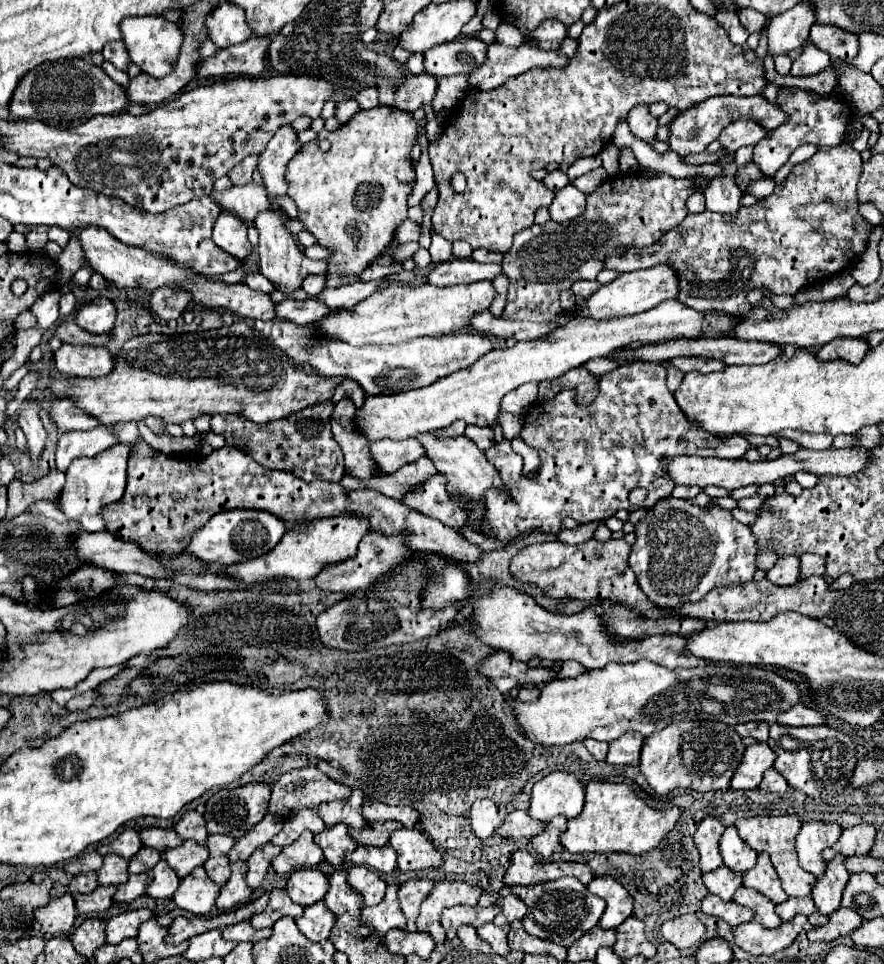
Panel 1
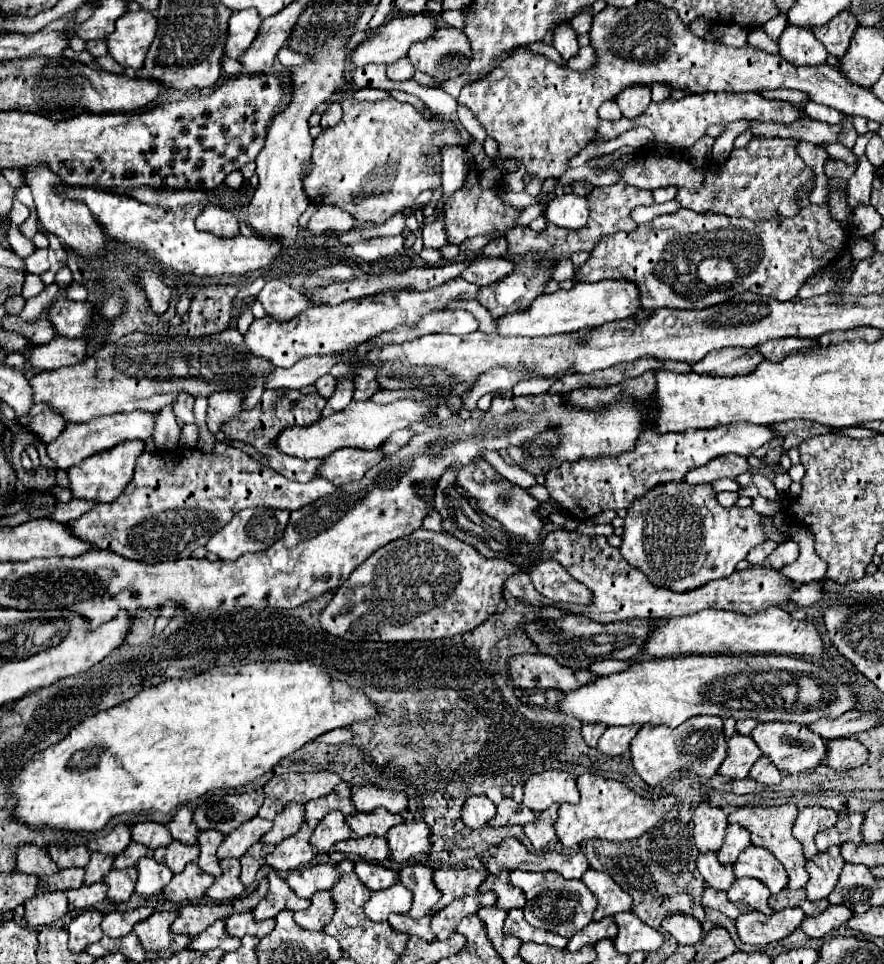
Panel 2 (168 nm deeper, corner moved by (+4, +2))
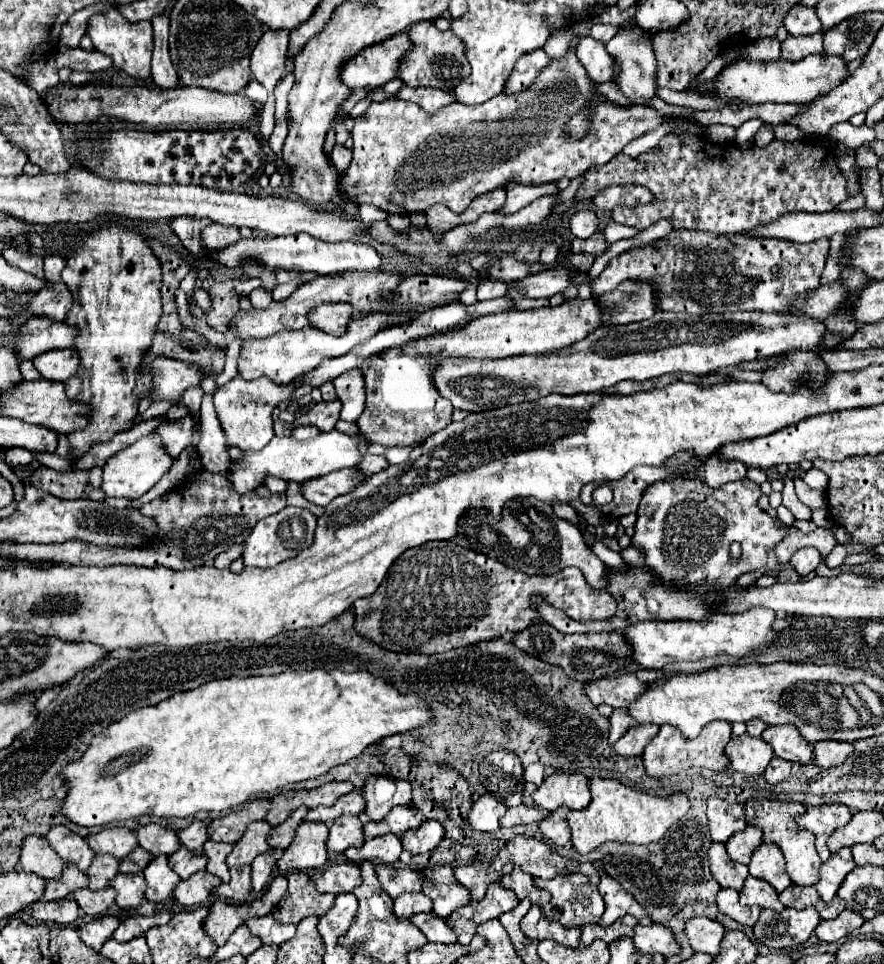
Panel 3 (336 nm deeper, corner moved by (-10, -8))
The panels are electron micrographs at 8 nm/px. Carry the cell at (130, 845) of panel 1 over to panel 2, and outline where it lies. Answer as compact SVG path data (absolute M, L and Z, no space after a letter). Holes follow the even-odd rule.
M120 824L116 826L110 834L106 834L104 838L96 838L94 846L90 846L90 850L98 850L98 852L104 852L104 854L110 854L110 856L118 856L120 852L124 852L130 844L130 828Z

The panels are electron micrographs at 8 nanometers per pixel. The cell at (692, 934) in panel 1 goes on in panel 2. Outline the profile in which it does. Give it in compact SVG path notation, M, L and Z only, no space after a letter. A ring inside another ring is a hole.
M672 914L668 918L662 920L662 928L666 932L670 932L678 944L688 946L688 944L696 944L702 938L702 926L696 918L686 916L686 914Z

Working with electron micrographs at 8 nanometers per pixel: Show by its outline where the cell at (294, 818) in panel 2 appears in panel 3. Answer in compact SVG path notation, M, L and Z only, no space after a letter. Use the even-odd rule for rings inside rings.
M300 806L298 810L294 810L294 814L292 814L286 822L278 824L276 828L272 828L272 832L268 834L268 844L270 844L270 848L288 848L290 842L294 840L298 822L304 820L306 812L308 812L308 808L306 808L306 806Z

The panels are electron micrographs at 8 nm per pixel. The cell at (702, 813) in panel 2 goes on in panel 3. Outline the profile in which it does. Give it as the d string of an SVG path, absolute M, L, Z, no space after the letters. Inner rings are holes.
M718 796L708 798L708 824L714 842L728 842L728 838L746 828L744 804L728 804Z

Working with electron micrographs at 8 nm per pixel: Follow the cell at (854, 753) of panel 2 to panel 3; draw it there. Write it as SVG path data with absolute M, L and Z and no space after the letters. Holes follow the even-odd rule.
M832 740L818 742L814 744L814 762L824 768L830 768L842 764L842 760L846 760L846 754L850 752L852 752L852 744L848 742L832 742Z

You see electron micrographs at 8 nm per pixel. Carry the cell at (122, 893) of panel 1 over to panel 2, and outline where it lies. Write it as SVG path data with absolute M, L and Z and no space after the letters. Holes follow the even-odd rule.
M136 868L110 870L108 876L104 876L104 882L108 884L108 898L112 898L114 902L128 902L128 898L134 892L136 880L138 880Z

